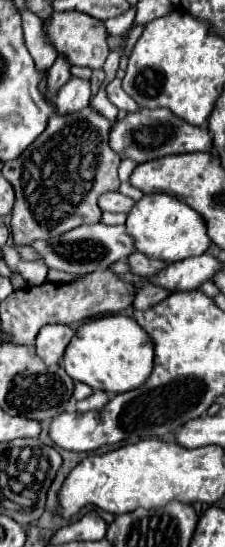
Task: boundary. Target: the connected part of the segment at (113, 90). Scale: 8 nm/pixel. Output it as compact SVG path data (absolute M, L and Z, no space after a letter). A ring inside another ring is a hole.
M115 79L115 81L109 83L107 95L109 95L109 101L111 101L113 105L117 105L119 109L125 109L125 111L129 111L129 113L139 111L139 105L137 105L133 99L129 99L129 95L121 89L121 81L119 81L119 79Z

